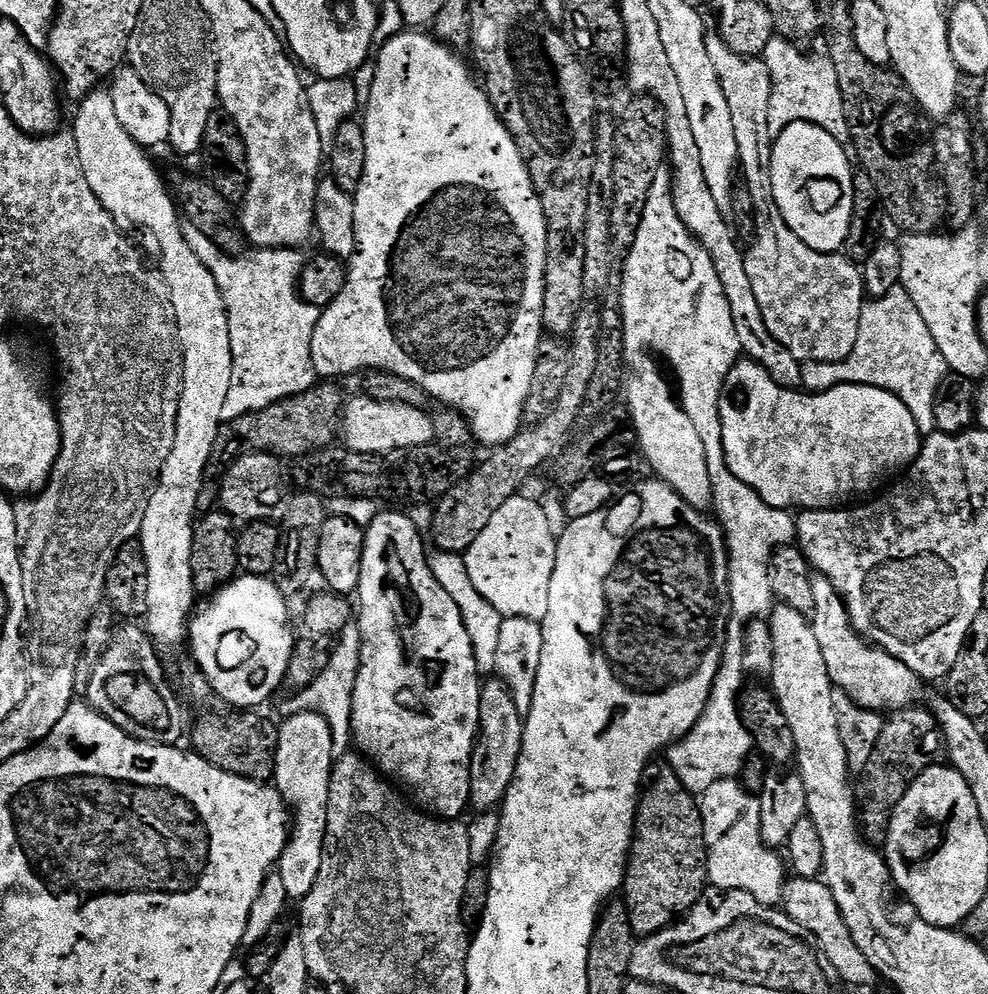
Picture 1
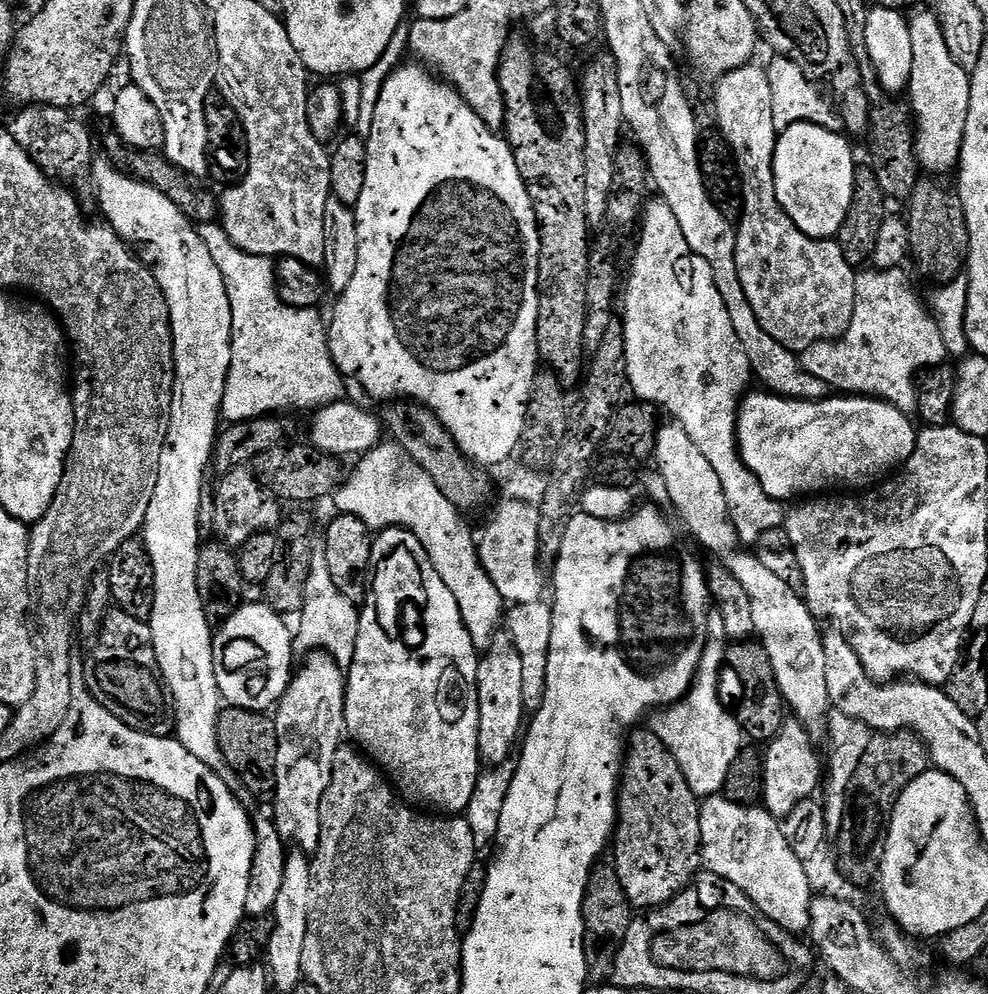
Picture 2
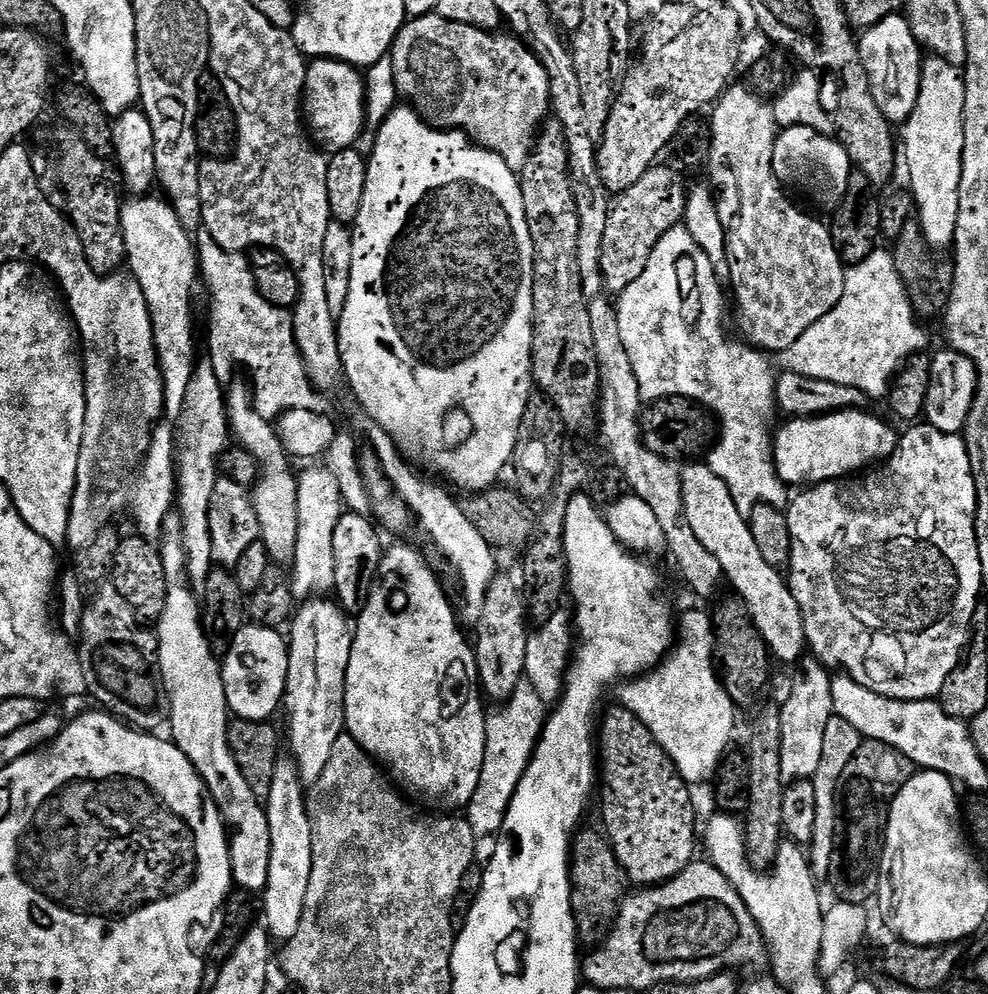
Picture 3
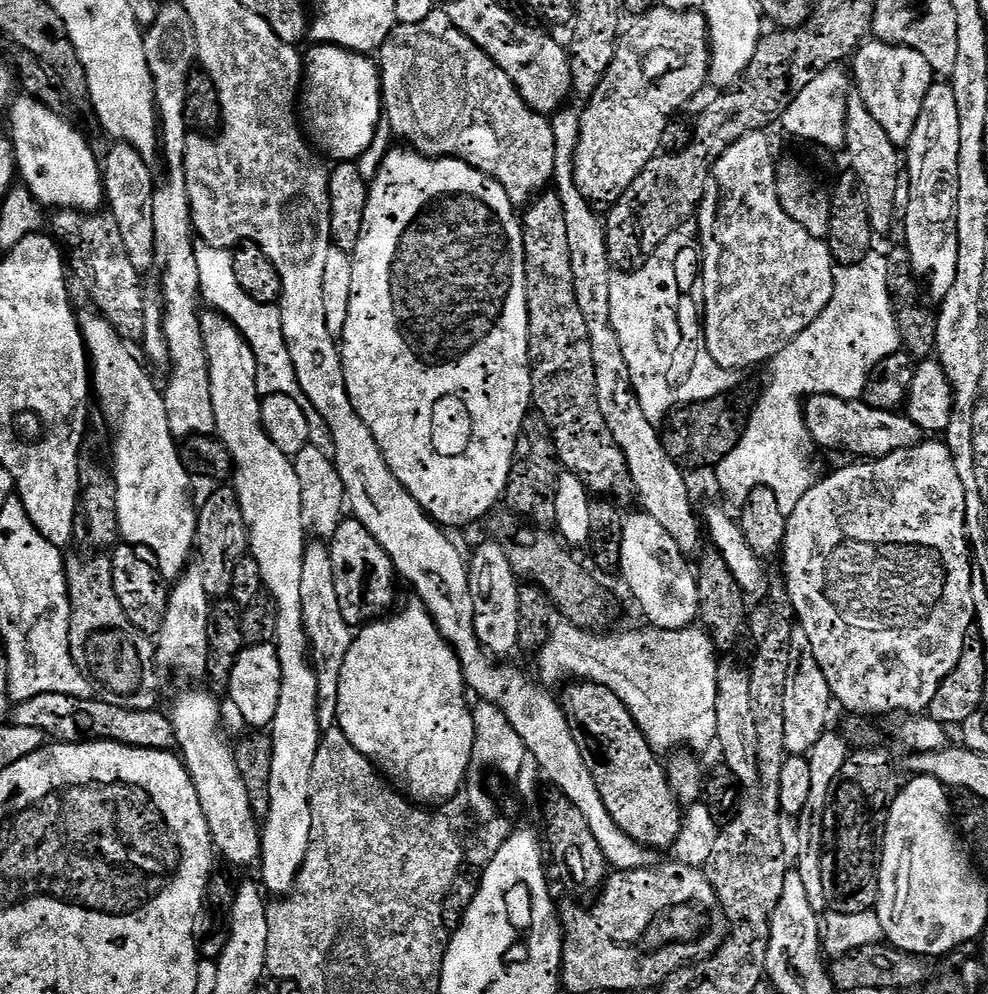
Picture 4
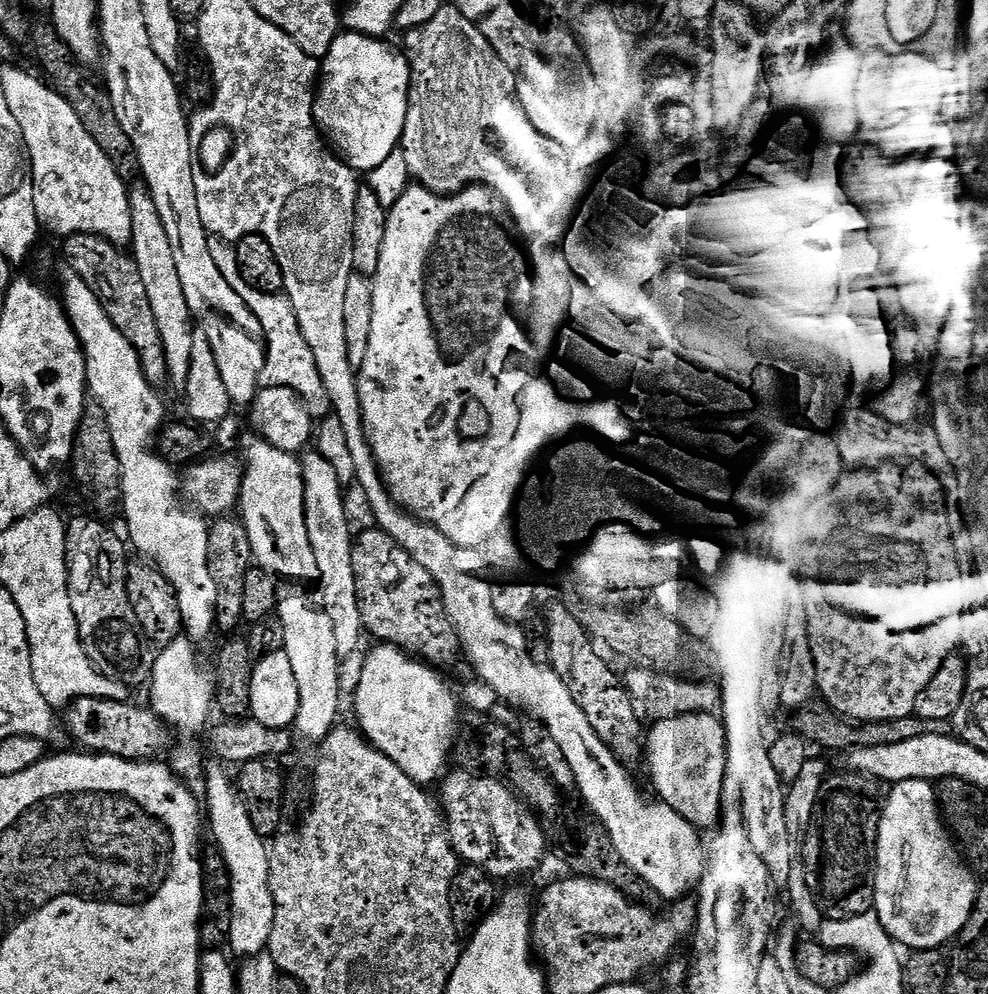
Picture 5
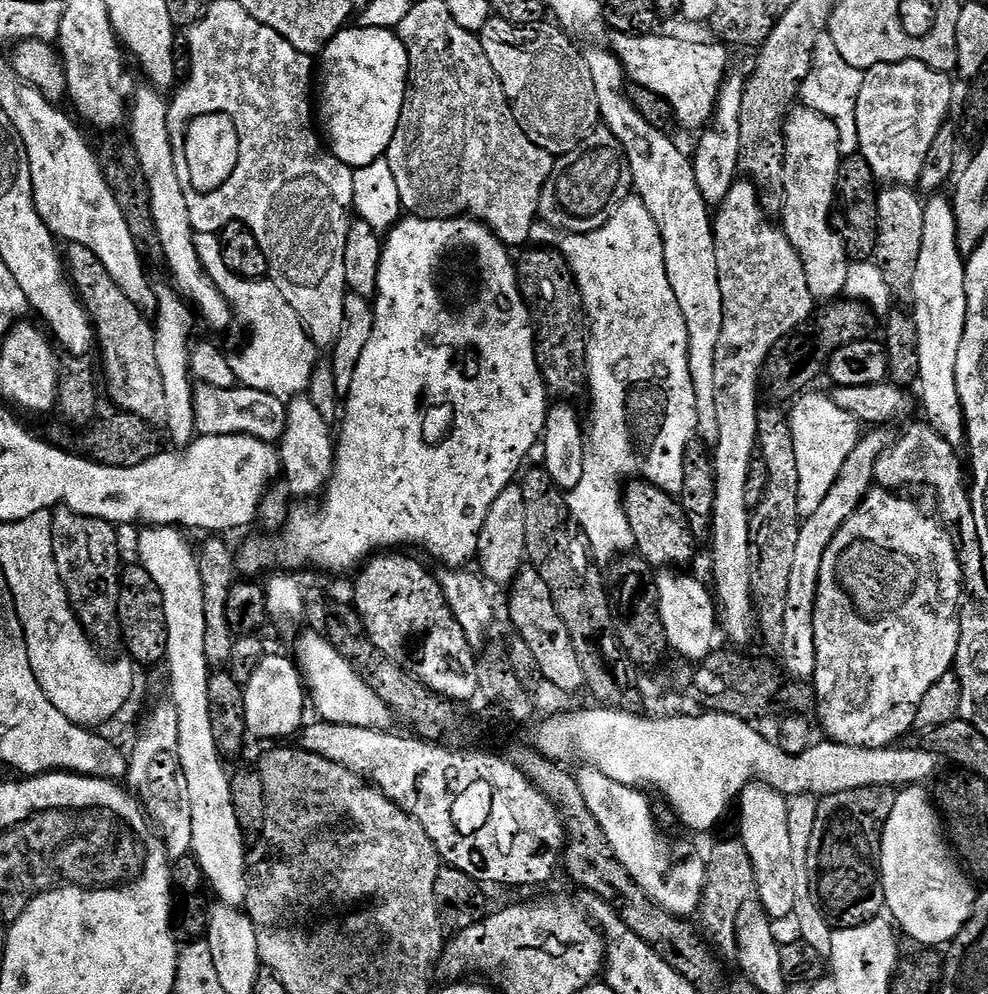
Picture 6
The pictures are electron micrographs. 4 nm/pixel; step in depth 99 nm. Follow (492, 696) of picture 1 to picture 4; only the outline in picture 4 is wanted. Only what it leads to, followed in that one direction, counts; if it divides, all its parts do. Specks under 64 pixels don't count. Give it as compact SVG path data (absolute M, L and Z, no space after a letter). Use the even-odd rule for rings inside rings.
M497 542L480 544L470 556L470 583L472 585L472 609L476 615L472 629L476 632L477 642L489 657L508 656L518 648L518 606L522 591L521 581L511 569L503 548Z

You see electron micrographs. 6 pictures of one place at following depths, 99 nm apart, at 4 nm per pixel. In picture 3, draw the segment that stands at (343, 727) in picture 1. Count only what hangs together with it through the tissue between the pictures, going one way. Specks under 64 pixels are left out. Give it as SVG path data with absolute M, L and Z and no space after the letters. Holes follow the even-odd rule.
M308 466L303 473L299 473L296 489L298 490L298 538L296 539L296 554L294 557L294 565L296 564L296 580L295 583L301 584L304 588L317 588L317 593L328 594L334 589L334 526L338 526L340 517L346 511L346 505L338 482L334 478L334 474L327 466L320 468L312 468L316 466Z

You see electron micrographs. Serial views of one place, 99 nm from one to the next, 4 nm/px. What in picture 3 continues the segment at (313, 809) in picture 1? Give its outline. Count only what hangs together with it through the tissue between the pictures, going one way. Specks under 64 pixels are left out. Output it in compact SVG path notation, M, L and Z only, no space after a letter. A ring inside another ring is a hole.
M316 598L320 600L308 600L304 605L297 607L294 612L294 619L291 621L292 636L288 640L288 687L286 689L286 708L288 704L288 736L286 732L286 744L292 747L290 752L291 759L296 761L298 770L300 771L300 779L305 785L311 786L318 782L318 778L322 774L322 770L326 770L326 762L330 762L330 750L334 750L334 742L338 742L338 738L345 735L344 726L344 675L348 669L350 660L350 650L352 649L352 641L354 639L354 628L350 623L349 617L346 615L339 603L330 598Z

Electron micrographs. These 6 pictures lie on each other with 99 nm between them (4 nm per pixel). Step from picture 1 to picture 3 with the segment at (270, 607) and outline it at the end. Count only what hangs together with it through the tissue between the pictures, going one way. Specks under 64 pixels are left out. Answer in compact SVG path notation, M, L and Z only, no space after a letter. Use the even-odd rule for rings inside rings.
M249 623L242 631L231 637L228 648L228 657L223 657L220 677L224 683L224 693L228 703L229 713L242 720L267 721L268 716L276 712L276 707L281 707L288 687L288 640L280 637L281 633L274 628L266 628L263 624Z

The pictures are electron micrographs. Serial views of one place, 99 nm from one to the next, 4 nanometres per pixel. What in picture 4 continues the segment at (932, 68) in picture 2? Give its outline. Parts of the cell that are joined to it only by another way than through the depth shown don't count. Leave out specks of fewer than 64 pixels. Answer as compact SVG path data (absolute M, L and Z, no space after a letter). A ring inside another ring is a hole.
M933 82L926 102L922 102L922 114L918 114L914 134L906 145L906 196L908 192L908 209L904 212L904 236L908 239L906 251L917 277L926 285L927 295L929 292L937 298L950 294L958 270L956 207L958 206L958 150L960 149L959 117L958 98L954 98L951 83Z

